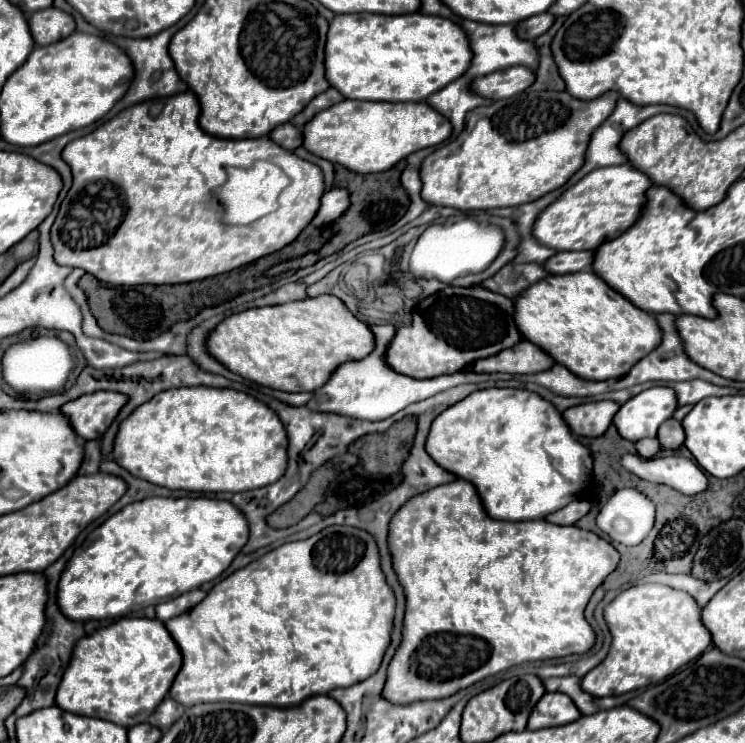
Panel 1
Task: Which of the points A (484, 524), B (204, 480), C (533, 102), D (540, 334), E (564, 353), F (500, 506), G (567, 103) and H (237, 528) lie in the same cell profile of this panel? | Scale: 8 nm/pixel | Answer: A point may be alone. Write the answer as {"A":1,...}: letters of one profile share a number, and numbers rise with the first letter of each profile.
{"A":1,"B":2,"C":3,"D":4,"E":4,"F":5,"G":3,"H":6}

